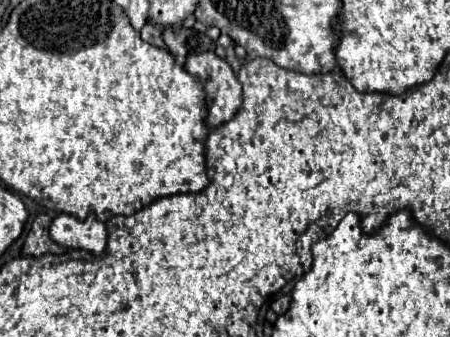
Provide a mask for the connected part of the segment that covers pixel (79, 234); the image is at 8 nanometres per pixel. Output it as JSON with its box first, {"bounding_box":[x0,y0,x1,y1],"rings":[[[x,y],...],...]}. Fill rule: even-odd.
{"bounding_box":[49,213,107,255],"rings":[[[59,213],[49,227],[49,235],[55,243],[67,249],[85,249],[93,255],[99,255],[107,245],[107,229],[105,223],[97,221],[97,217],[91,213],[85,221]]]}

